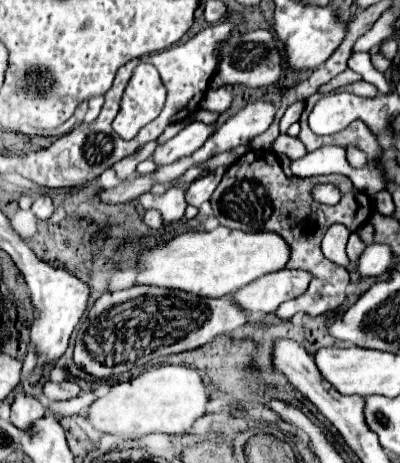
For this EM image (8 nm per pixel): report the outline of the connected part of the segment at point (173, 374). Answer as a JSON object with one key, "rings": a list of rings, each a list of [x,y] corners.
{"rings":[[[160,366],[118,382],[92,406],[88,420],[98,432],[110,434],[186,434],[206,414],[208,394],[200,374],[186,366]]]}

